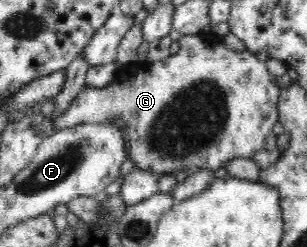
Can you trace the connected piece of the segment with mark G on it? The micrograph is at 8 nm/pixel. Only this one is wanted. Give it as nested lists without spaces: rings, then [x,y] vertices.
[[[194,35],[182,36],[179,40],[179,50],[174,55],[170,55],[162,60],[157,60],[149,64],[144,64],[142,69],[135,75],[127,77],[124,81],[112,81],[104,88],[86,87],[77,94],[77,97],[71,102],[70,107],[60,113],[56,119],[52,120],[56,130],[72,127],[81,123],[100,123],[104,125],[113,125],[114,119],[120,117],[124,121],[124,127],[120,130],[124,138],[127,157],[134,162],[137,169],[142,171],[151,171],[156,175],[174,174],[176,171],[189,171],[199,168],[205,170],[217,170],[224,163],[236,157],[252,158],[254,154],[265,147],[266,137],[272,133],[274,123],[279,121],[278,104],[280,103],[280,93],[282,89],[276,83],[276,75],[272,75],[266,67],[265,61],[256,58],[256,54],[248,51],[234,51],[228,49],[225,45],[216,45],[208,47],[208,41],[204,37],[194,37]]]

